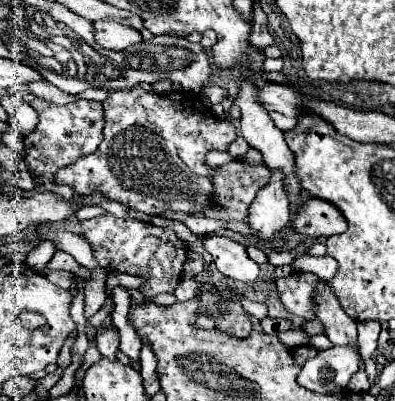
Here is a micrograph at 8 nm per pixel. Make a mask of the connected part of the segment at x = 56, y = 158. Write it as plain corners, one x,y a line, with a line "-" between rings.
39,97
31,101
31,107
39,113
41,121
37,129
23,141
27,147
25,161
29,169
39,175
39,183
43,181
53,183
53,175
57,169
75,163
79,157
93,153
99,147
103,139
103,107
99,101
85,101
85,99
59,107

